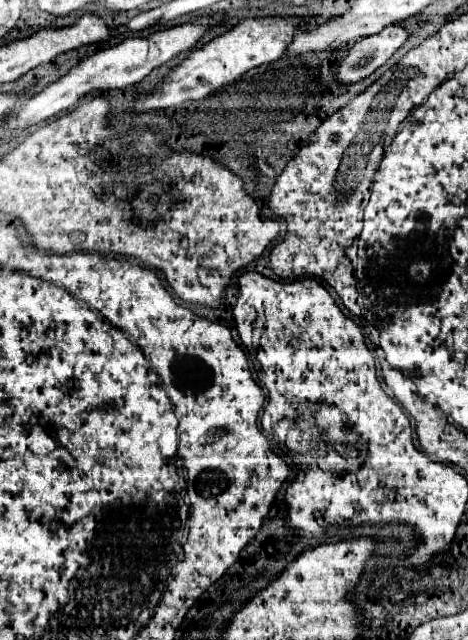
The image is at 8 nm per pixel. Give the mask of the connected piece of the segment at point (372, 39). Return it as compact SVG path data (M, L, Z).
M389 25L381 33L369 35L353 45L349 55L335 69L335 77L343 85L351 85L375 73L403 43L409 39L409 29L403 25Z

